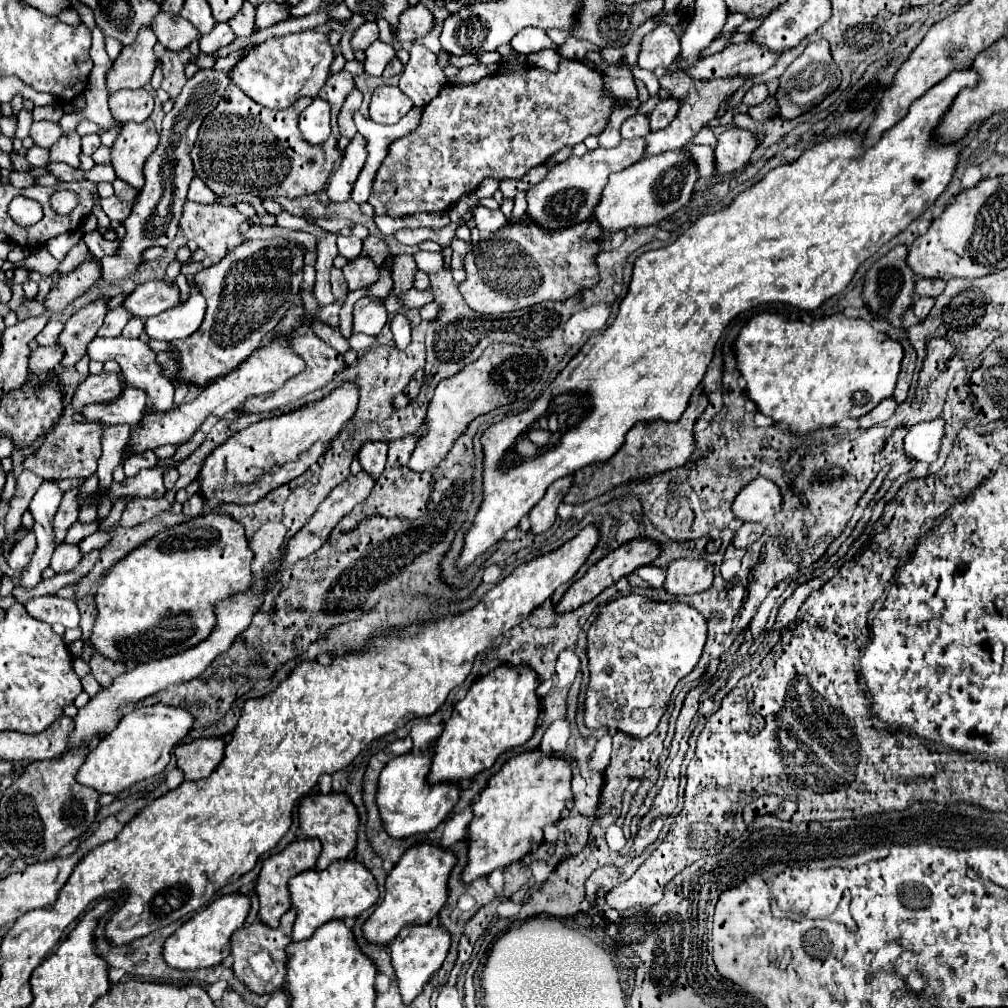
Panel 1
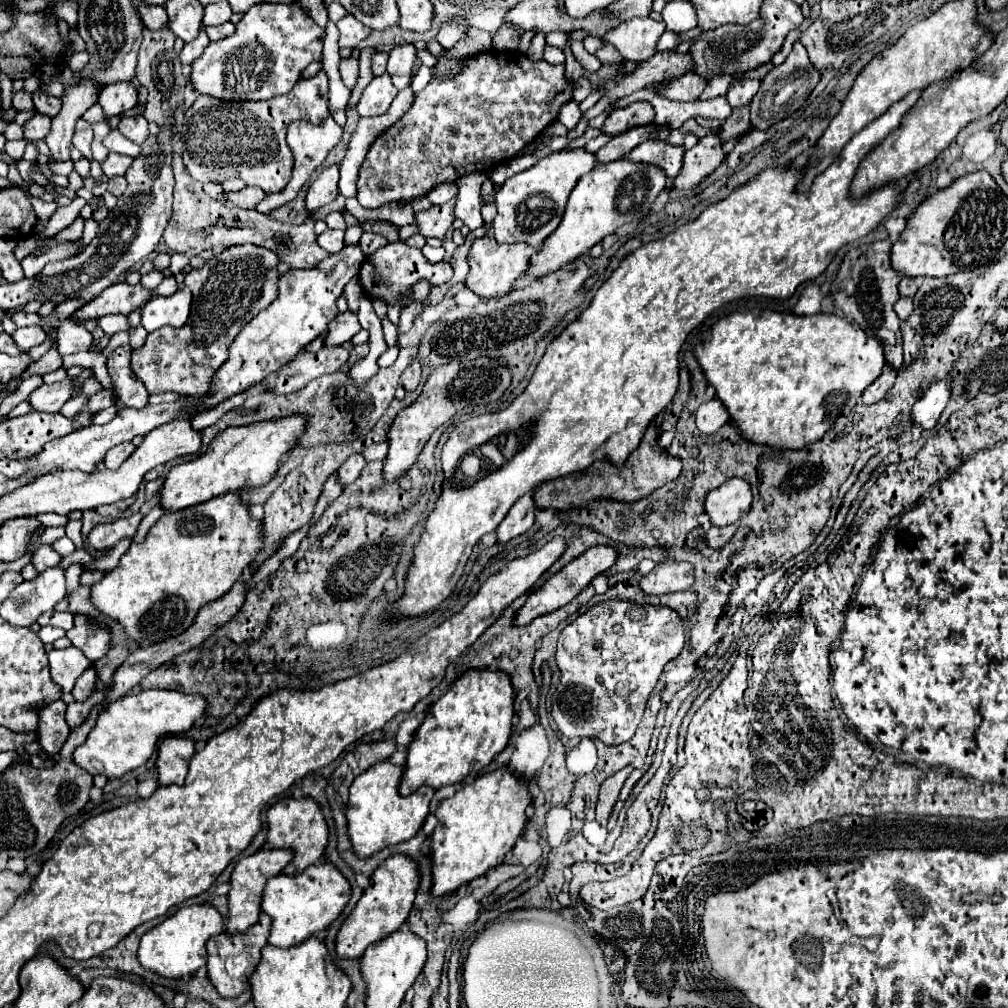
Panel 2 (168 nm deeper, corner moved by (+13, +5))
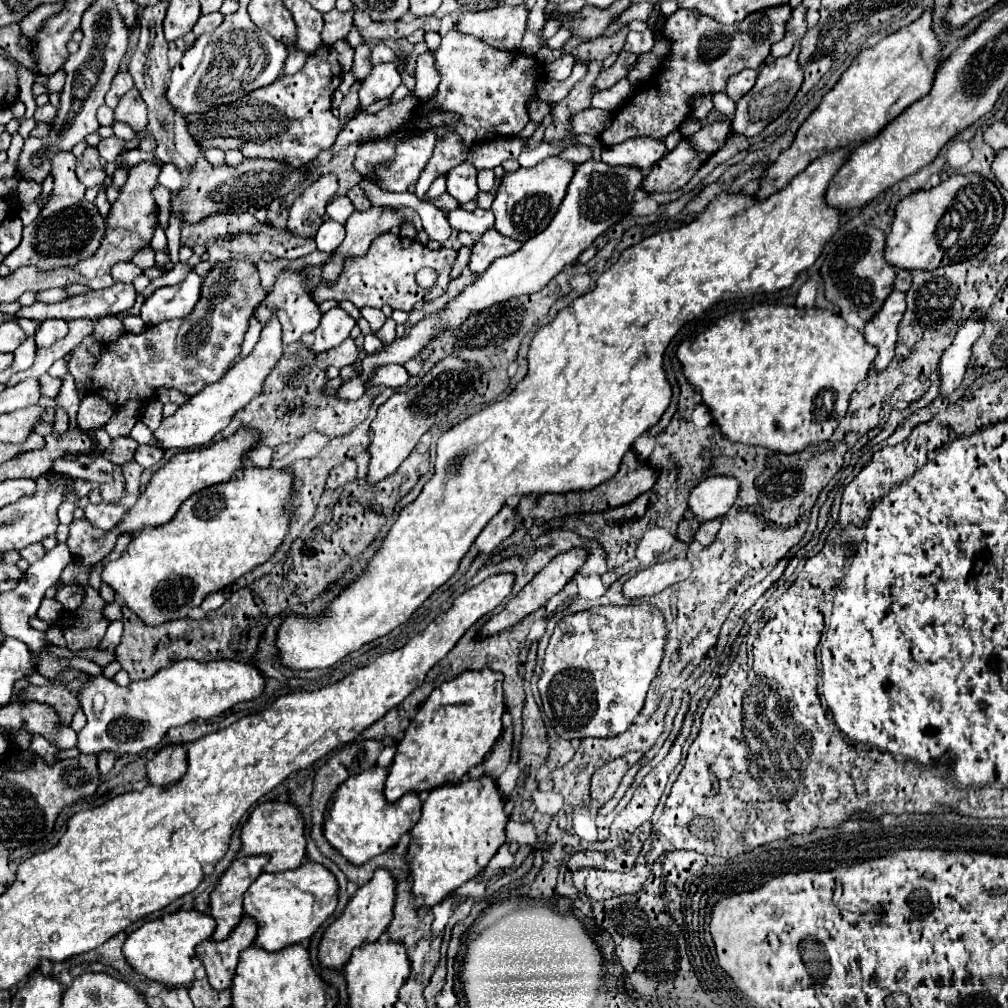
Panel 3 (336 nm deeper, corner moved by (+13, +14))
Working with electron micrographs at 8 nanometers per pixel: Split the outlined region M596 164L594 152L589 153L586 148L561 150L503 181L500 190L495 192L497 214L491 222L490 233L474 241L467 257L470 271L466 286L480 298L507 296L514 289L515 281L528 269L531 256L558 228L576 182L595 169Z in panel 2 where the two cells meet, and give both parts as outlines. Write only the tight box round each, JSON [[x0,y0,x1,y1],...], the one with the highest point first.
[[490,147,597,249],[466,233,538,298]]

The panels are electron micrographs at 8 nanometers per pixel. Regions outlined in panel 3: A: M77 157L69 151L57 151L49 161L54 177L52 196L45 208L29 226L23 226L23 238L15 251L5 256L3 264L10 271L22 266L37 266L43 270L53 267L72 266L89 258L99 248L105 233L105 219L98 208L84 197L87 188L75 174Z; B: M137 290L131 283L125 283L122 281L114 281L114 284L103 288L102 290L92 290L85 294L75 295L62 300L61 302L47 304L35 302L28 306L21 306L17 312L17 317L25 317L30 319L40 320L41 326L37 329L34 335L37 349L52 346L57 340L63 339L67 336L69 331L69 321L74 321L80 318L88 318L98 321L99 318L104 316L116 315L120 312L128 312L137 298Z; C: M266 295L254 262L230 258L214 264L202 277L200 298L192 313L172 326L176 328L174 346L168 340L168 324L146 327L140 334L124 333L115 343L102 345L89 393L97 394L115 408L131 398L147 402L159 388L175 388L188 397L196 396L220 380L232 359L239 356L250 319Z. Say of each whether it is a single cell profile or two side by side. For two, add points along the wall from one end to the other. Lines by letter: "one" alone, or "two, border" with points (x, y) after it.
A: one
B: two, border (41, 321), (48, 318), (63, 318), (68, 321)
C: one

